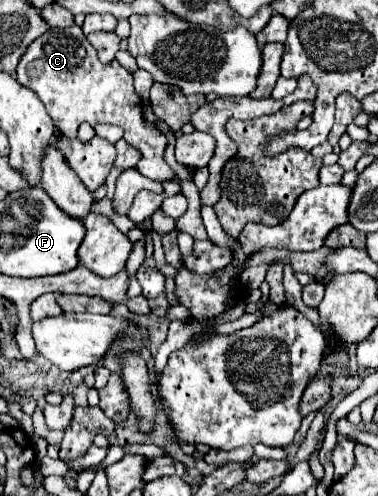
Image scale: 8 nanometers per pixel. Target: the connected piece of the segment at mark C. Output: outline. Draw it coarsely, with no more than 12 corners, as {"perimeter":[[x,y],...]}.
{"perimeter":[[78,26],[26,48],[16,80],[54,126],[124,128],[138,170],[162,184],[168,138],[142,118],[132,74],[102,64]]}

